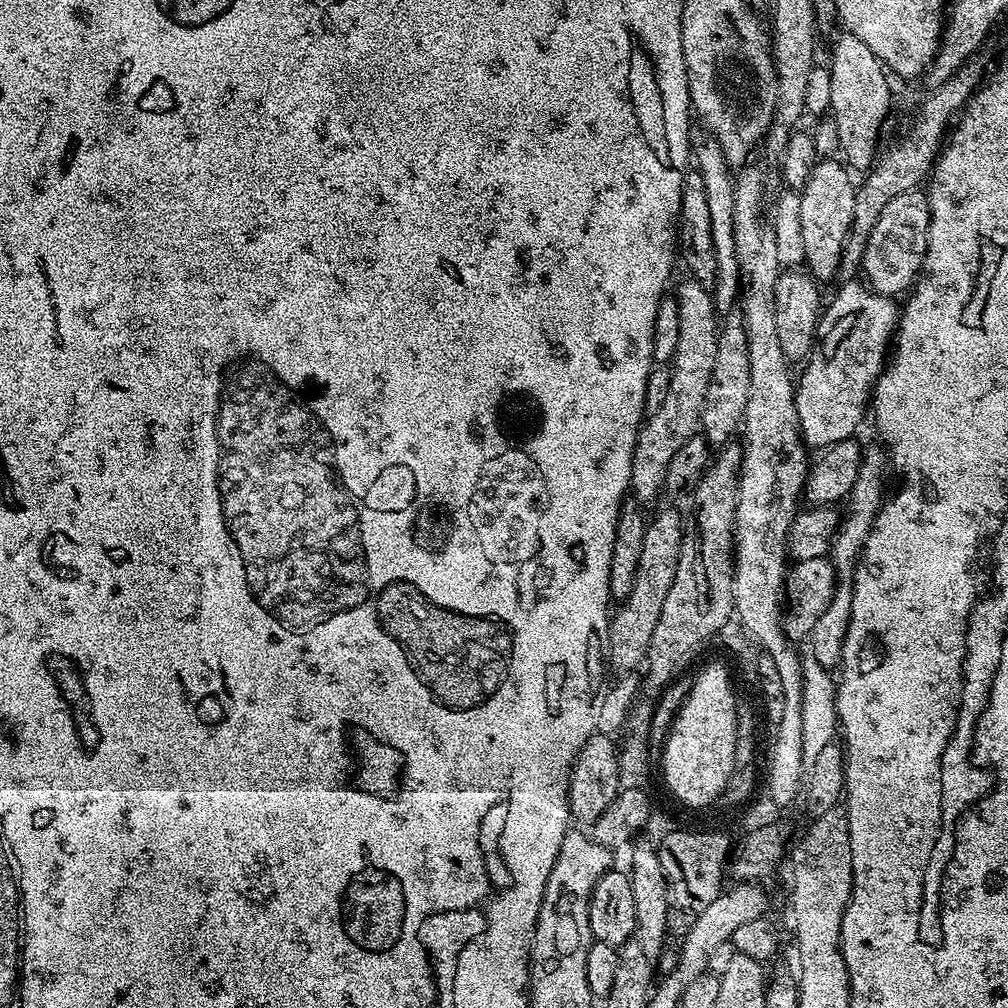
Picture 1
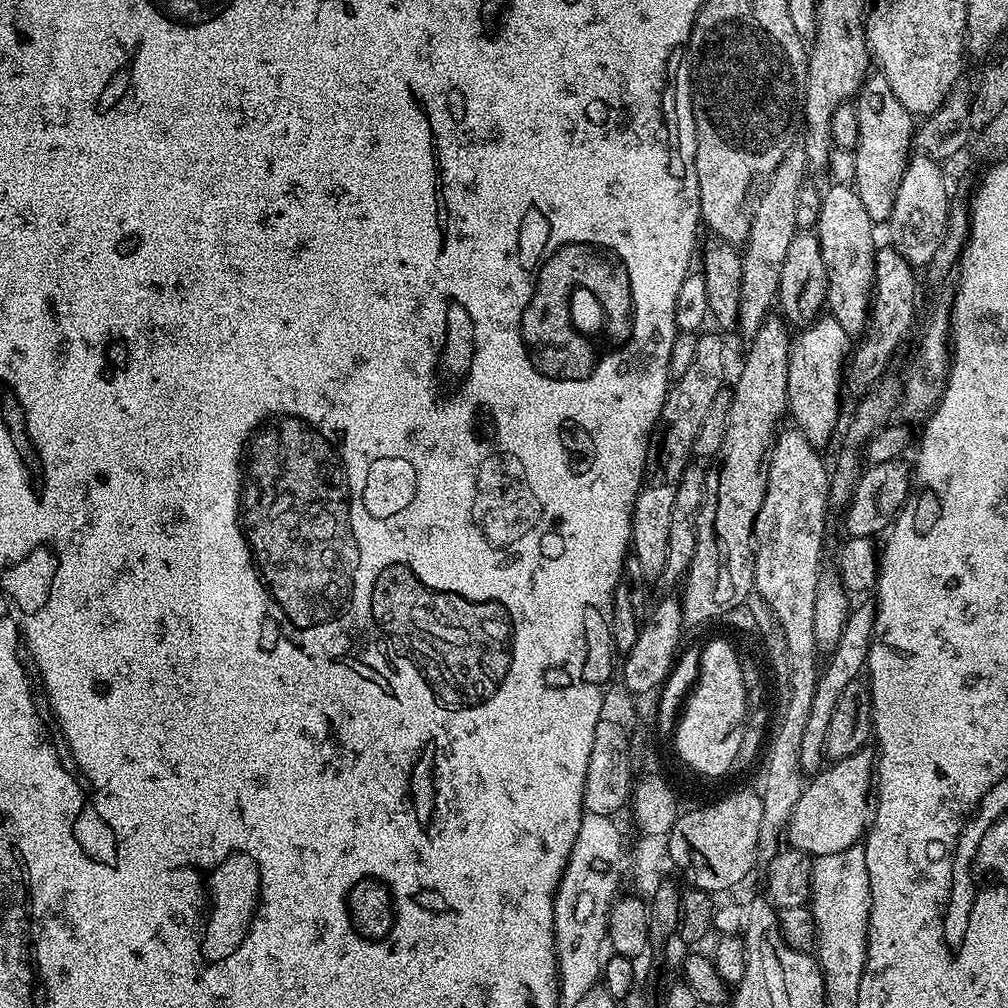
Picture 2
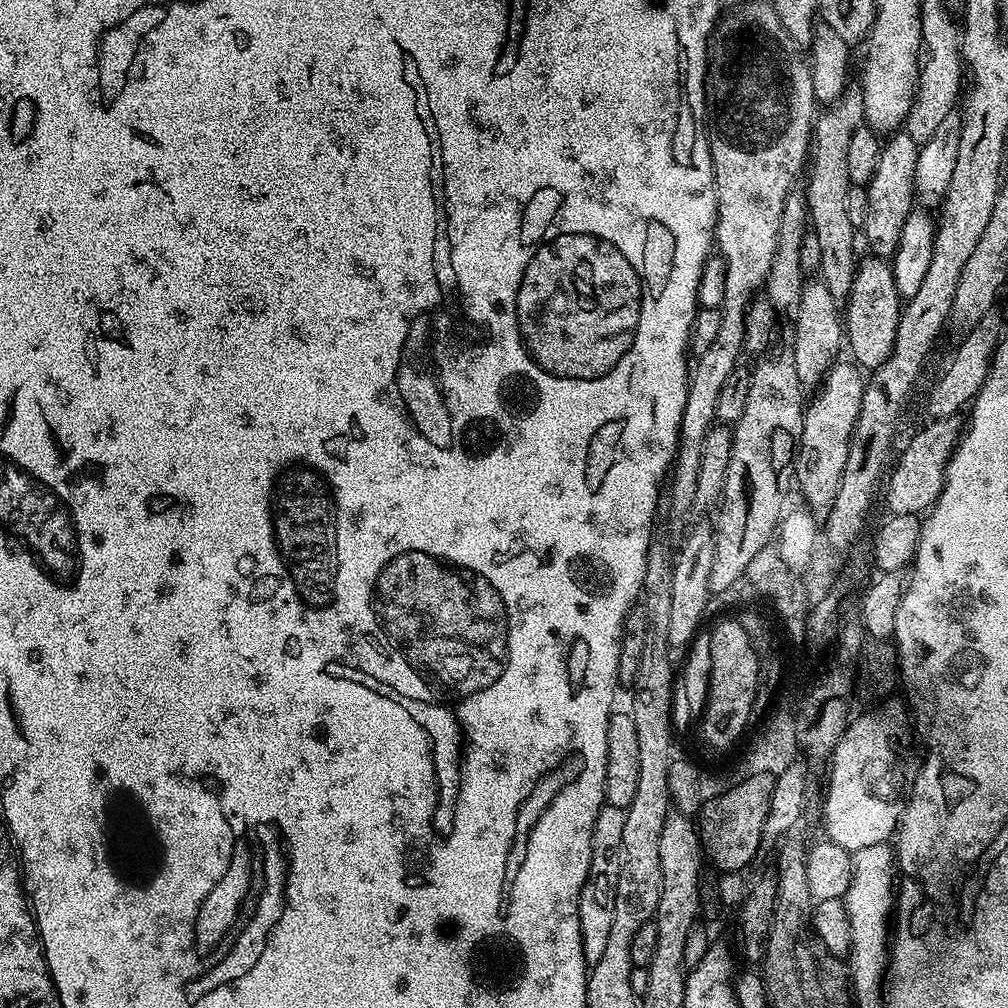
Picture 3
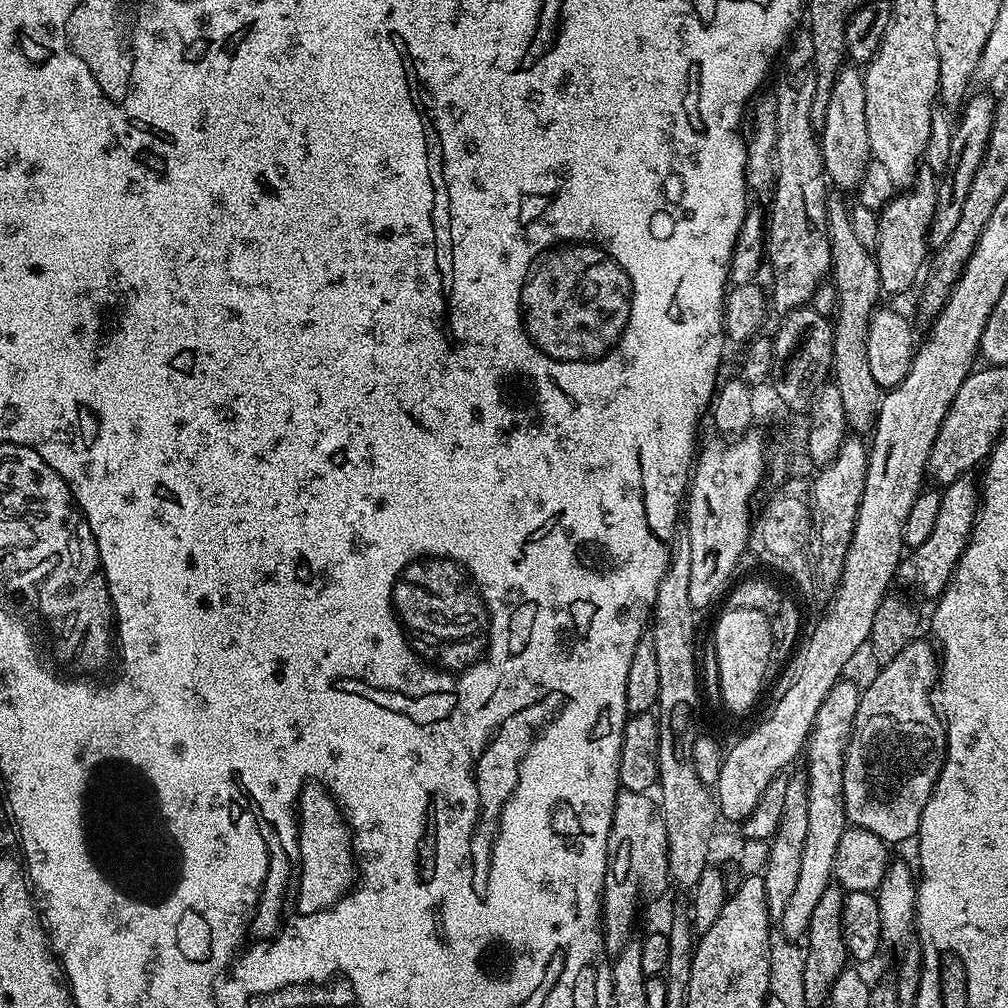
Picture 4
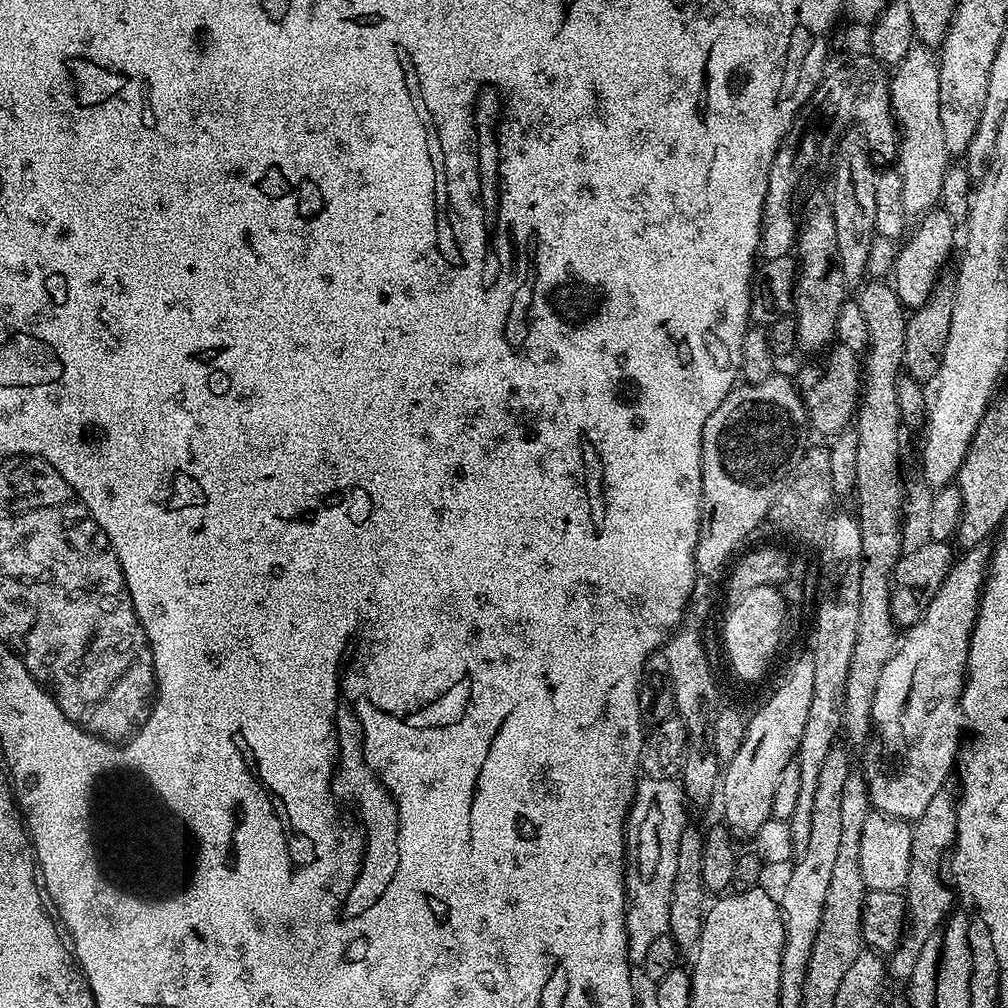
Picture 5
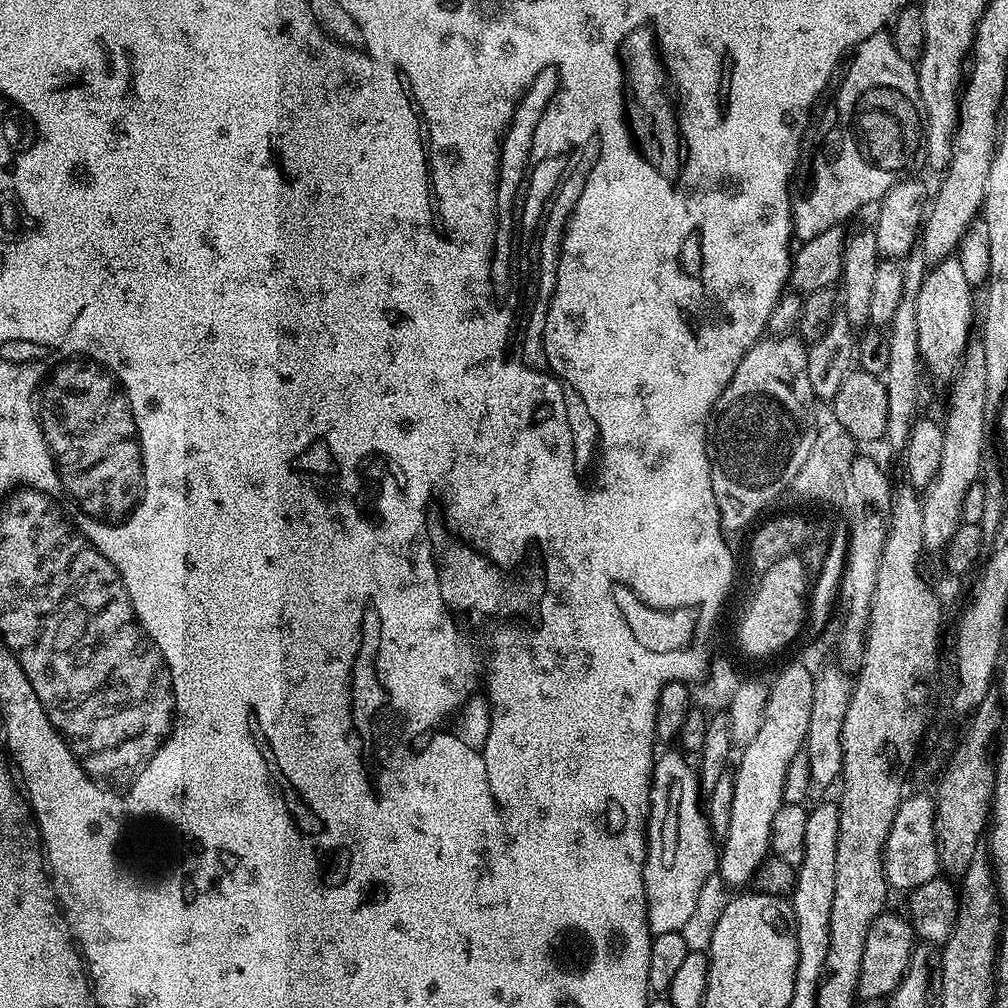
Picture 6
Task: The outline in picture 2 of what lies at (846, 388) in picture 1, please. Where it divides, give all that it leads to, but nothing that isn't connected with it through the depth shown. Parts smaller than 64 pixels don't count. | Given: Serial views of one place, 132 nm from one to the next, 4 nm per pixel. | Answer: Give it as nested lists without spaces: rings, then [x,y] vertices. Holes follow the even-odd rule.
[[[880,246],[876,249],[874,274],[876,282],[872,293],[872,307],[868,313],[868,326],[855,341],[850,352],[850,363],[846,368],[846,388],[847,391],[849,388],[856,398],[864,396],[876,387],[878,381],[885,375],[884,367],[891,362],[892,355],[907,338],[912,322],[916,318],[917,273],[912,265],[905,262],[895,248]]]

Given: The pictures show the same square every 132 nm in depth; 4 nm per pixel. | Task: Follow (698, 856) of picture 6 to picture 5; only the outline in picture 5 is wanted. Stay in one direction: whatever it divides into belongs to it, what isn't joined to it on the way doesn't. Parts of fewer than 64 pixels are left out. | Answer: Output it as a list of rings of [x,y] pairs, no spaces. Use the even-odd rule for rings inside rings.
[[[644,776],[636,785],[636,796],[628,810],[624,833],[626,867],[626,938],[628,958],[633,965],[643,965],[648,947],[657,938],[669,935],[670,902],[674,894],[674,874],[678,870],[678,842],[682,842],[686,797],[683,787],[675,779]]]

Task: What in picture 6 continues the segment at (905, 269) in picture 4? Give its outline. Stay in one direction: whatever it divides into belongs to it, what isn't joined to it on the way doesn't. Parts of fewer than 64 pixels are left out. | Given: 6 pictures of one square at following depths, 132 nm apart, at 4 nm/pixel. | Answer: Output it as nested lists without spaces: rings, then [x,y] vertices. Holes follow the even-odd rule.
[[[950,255],[944,260],[937,260],[927,269],[922,288],[918,293],[917,320],[919,359],[923,367],[928,367],[932,376],[937,376],[945,382],[955,377],[965,355],[969,349],[968,339],[972,336],[972,292],[974,285],[966,282],[966,274],[962,271],[962,262],[955,255]]]

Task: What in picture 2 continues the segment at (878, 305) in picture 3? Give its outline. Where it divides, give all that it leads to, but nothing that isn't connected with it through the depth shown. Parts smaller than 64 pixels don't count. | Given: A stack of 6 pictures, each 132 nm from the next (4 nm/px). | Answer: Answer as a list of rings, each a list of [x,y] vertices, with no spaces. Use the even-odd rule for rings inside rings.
[[[833,183],[820,201],[820,213],[814,229],[820,240],[820,253],[826,268],[828,283],[827,311],[846,330],[850,338],[856,338],[868,326],[868,313],[872,307],[872,293],[876,282],[874,262],[878,241],[872,237],[874,221],[866,214],[862,198],[855,187]]]

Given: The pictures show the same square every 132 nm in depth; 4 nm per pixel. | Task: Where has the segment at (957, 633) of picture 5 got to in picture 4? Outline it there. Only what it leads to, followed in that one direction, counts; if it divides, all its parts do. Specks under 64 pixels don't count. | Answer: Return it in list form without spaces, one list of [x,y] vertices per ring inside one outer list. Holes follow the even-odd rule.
[[[923,638],[913,640],[912,643],[906,646],[906,650],[902,650],[902,654],[898,654],[898,658],[894,658],[890,663],[883,665],[879,669],[881,672],[873,678],[872,685],[869,688],[865,687],[861,691],[860,701],[858,702],[858,714],[854,718],[854,726],[852,727],[852,741],[848,744],[846,758],[844,759],[842,786],[844,787],[844,809],[848,815],[849,825],[862,830],[870,830],[870,834],[878,834],[878,838],[882,838],[885,844],[889,846],[900,844],[903,840],[910,839],[909,841],[911,841],[919,833],[920,823],[922,822],[922,810],[926,810],[926,802],[938,782],[938,774],[942,770],[944,758],[948,754],[946,725],[941,713],[938,711],[937,705],[934,703],[934,689],[938,684],[938,652],[931,643],[929,644]]]

